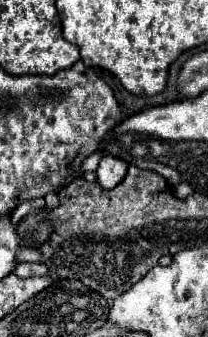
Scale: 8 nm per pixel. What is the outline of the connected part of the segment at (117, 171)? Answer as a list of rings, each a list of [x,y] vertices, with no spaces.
[[[106,155],[106,157],[100,159],[100,165],[96,169],[98,183],[104,189],[112,189],[124,179],[126,171],[128,171],[128,163],[126,161],[122,161],[118,157],[112,157],[112,155]]]

